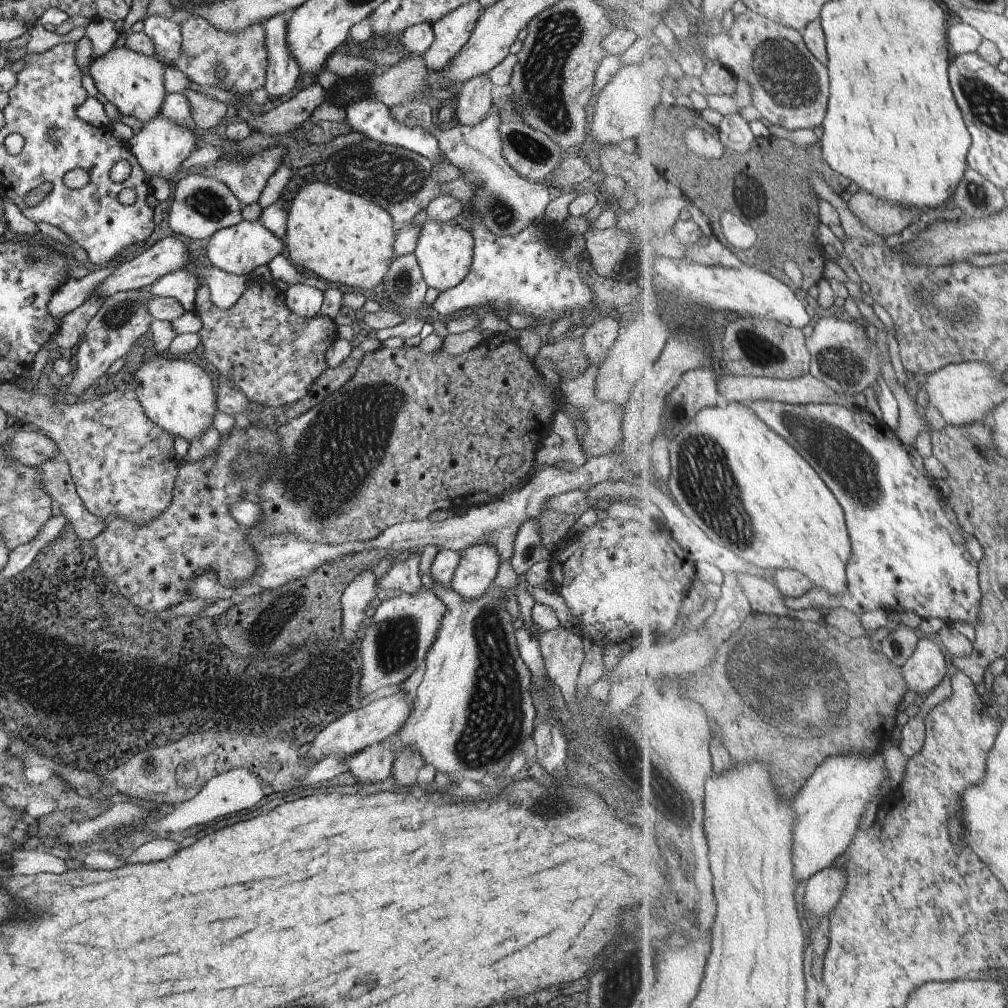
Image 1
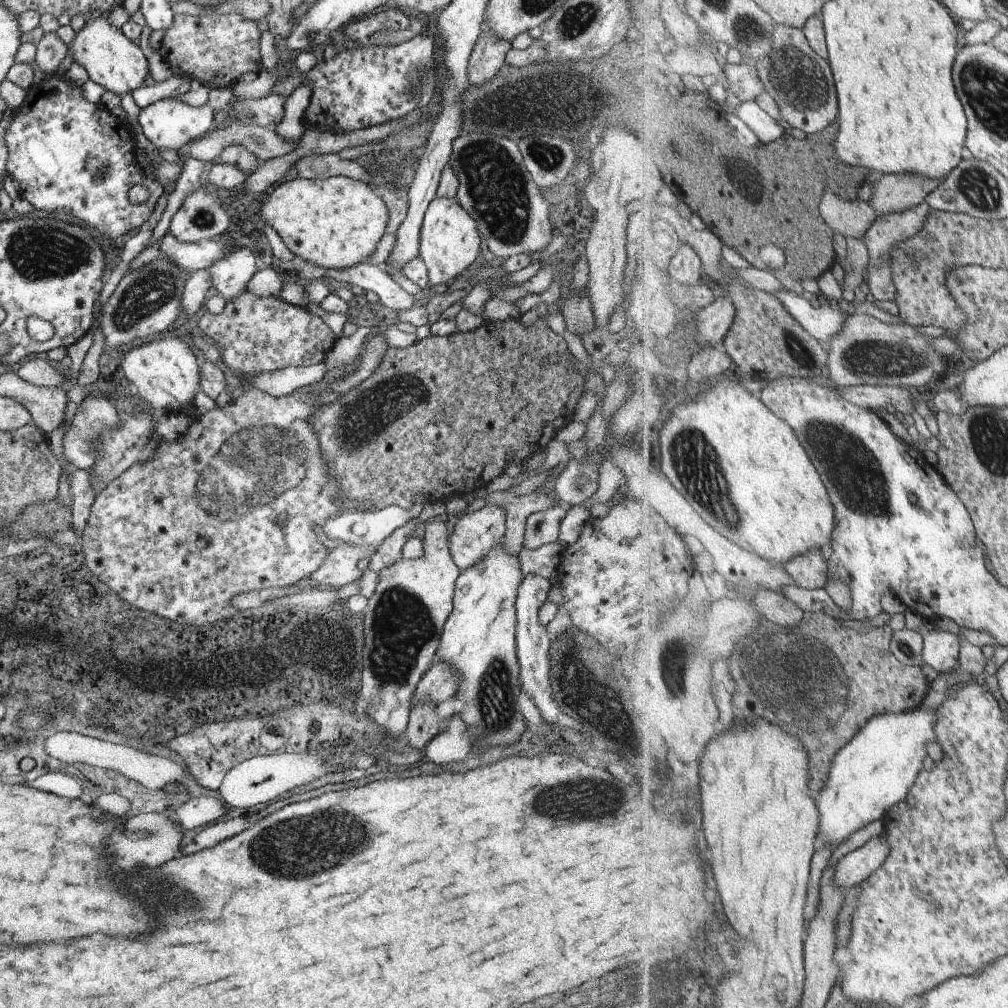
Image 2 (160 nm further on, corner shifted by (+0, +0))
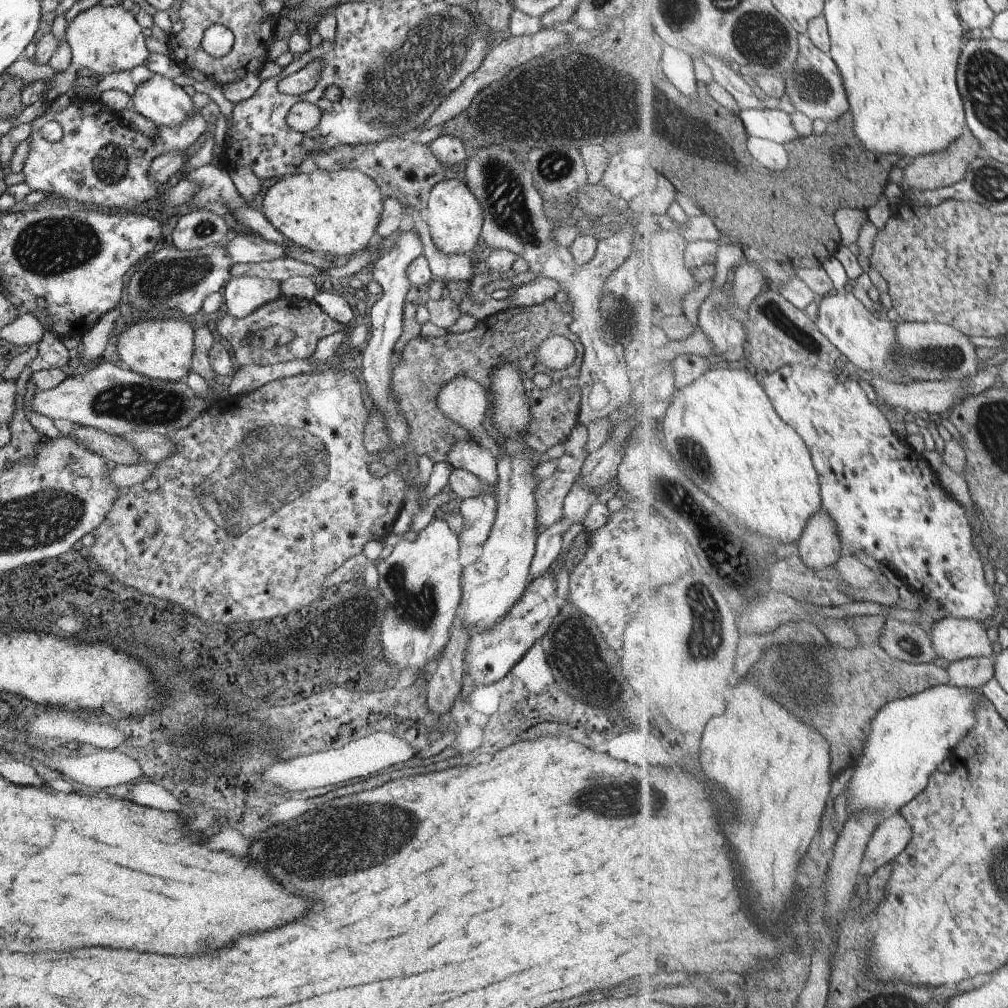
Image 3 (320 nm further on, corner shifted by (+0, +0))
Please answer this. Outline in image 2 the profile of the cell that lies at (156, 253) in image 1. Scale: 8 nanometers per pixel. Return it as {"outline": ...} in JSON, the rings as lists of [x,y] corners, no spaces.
{"outline":[[[165,232],[165,235],[159,240],[159,256],[165,256],[169,258],[175,266],[183,268],[183,270],[189,270],[189,272],[205,269],[209,264],[213,264],[215,260],[223,258],[229,250],[231,250],[231,244],[233,244],[236,236],[230,240],[205,240],[198,242],[179,242],[169,232]]]}

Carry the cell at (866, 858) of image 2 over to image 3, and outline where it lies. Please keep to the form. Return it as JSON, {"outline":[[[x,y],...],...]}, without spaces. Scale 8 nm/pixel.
{"outline":[[[901,812],[886,816],[875,831],[865,855],[881,866],[885,862],[895,861],[909,846],[914,835],[913,825]]]}

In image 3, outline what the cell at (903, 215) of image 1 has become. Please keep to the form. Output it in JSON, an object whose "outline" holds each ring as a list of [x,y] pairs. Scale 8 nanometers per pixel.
{"outline":[[[967,128],[964,130],[963,137],[948,146],[944,153],[926,154],[917,157],[913,163],[904,168],[903,180],[899,184],[909,186],[912,190],[919,189],[925,191],[929,189],[939,189],[957,184],[966,179],[970,166],[979,158],[986,155],[982,142],[974,135],[974,132]]]}

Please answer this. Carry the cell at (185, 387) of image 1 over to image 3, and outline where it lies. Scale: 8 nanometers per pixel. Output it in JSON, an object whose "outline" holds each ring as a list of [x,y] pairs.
{"outline":[[[185,317],[141,319],[127,324],[118,335],[116,350],[125,368],[162,381],[185,380],[191,371],[192,329]]]}

